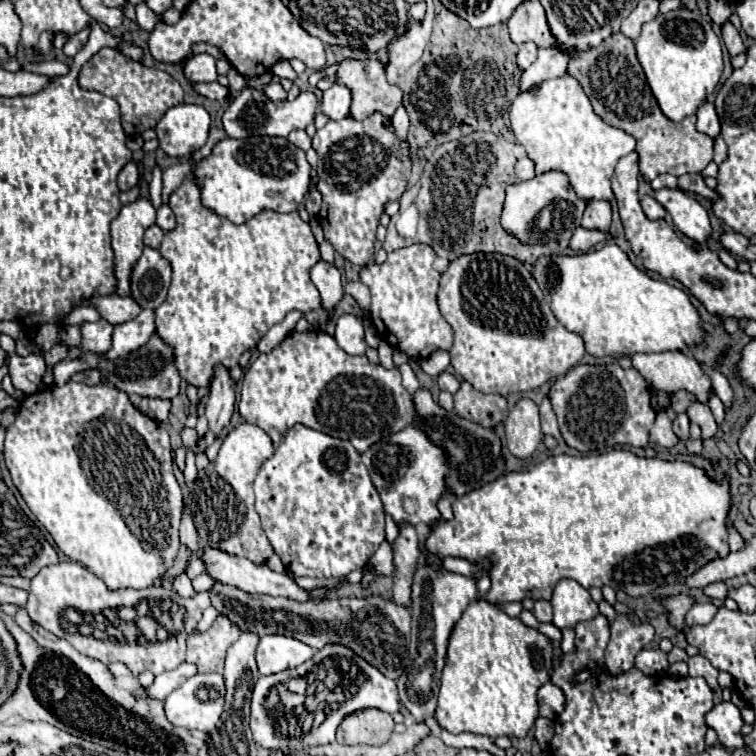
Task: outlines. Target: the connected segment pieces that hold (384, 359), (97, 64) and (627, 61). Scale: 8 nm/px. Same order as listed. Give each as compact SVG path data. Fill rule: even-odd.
M379 342L377 352L379 352L379 362L381 362L381 366L385 366L385 368L393 368L393 348L391 348L387 342Z
M101 48L89 62L83 64L79 72L79 86L85 90L97 90L119 102L121 124L127 136L135 136L153 128L169 108L183 102L183 88L167 72L147 68L141 62L129 62L129 58L115 48Z
M613 34L613 44L607 48L605 44L587 52L581 52L569 64L569 74L575 76L583 90L589 94L593 110L611 126L625 130L627 134L635 136L637 140L637 154L639 154L639 168L647 182L651 182L657 174L699 174L707 168L713 160L713 138L701 134L695 126L697 118L687 116L681 122L669 120L655 102L641 64L635 56L635 44L631 38L623 34ZM613 54L613 72L609 64L609 56Z

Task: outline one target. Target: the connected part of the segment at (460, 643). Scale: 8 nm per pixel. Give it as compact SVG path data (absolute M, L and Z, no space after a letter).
M477 598L453 626L441 674L435 720L451 734L471 732L491 738L523 738L539 716L537 690L549 682L553 650L547 636Z

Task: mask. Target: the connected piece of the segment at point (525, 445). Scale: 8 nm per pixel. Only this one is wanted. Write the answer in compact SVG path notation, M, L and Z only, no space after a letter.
M527 398L519 400L505 418L505 432L509 452L519 460L529 458L543 440L539 428L539 406Z

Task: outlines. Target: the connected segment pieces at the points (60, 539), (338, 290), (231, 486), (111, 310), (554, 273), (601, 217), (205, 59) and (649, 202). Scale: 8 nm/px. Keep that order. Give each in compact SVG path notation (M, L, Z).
M67 382L65 386L49 386L45 390L29 394L27 398L23 398L15 422L7 428L3 454L5 454L5 464L11 472L15 488L19 490L19 494L23 496L23 500L31 508L31 512L37 516L37 520L53 536L55 544L71 560L83 564L93 574L97 574L111 590L117 590L117 588L137 588L137 590L147 588L157 578L161 578L167 572L167 568L173 564L173 560L177 556L177 550L179 550L179 522L181 522L181 514L183 514L183 496L181 496L181 488L179 488L179 484L173 476L173 456L171 456L169 434L155 420L141 414L131 404L127 394L121 394L119 390L113 390L113 386L109 386L109 384L87 386L87 384L81 384L81 382Z
M319 260L309 270L309 276L311 276L311 282L317 286L317 290L321 294L321 304L331 314L333 312L333 306L343 296L343 286L341 286L341 274L339 274L339 270L333 264L329 264L325 260Z
M239 424L233 428L213 462L213 470L219 478L197 478L193 484L193 522L203 544L219 548L223 552L243 556L255 564L265 564L273 554L273 548L261 528L259 514L255 512L253 480L259 466L273 456L271 438L255 424Z
M109 294L109 296L91 296L89 304L101 314L111 324L121 324L133 320L141 308L133 298L129 296L119 296L119 294Z
M613 242L575 256L539 256L533 276L549 298L555 318L583 338L591 356L683 350L703 338L699 314L687 294L663 280L649 278Z
M589 200L581 226L589 228L589 230L609 230L609 226L611 226L611 204L607 200Z
M209 54L191 56L185 64L185 76L191 82L213 82L213 80L217 80L215 58Z
M645 196L643 200L641 200L641 208L643 208L643 212L645 212L645 216L649 218L649 220L661 220L661 218L665 218L665 208L653 198L653 196Z

